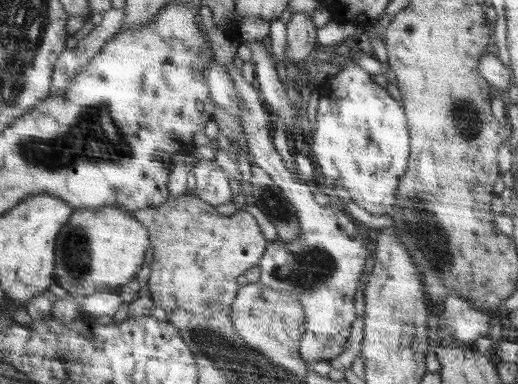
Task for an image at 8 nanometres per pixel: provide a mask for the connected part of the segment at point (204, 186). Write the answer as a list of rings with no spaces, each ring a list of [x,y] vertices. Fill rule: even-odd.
[[[198,160],[194,168],[194,178],[196,179],[196,196],[205,199],[212,206],[230,203],[232,200],[232,190],[226,180],[226,174],[214,160]]]

